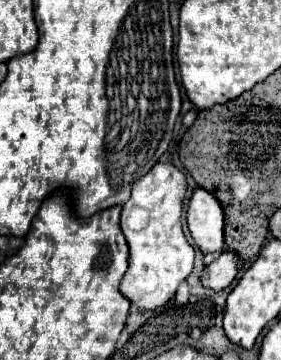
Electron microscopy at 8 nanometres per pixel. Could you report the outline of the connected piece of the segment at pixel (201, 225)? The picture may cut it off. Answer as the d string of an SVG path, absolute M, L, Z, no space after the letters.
M197 188L193 192L187 210L187 226L203 254L221 252L225 248L225 212L207 190Z

